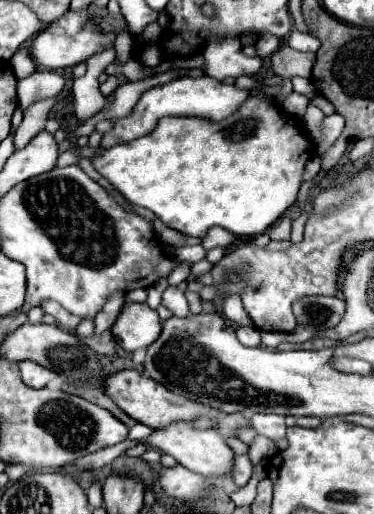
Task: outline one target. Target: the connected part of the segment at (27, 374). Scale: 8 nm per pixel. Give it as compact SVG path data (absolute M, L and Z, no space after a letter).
M22 361L20 363L20 373L22 373L22 379L26 381L26 385L36 387L36 389L46 387L56 377L54 371L46 369L46 367L42 367L42 365L34 363L34 361Z

